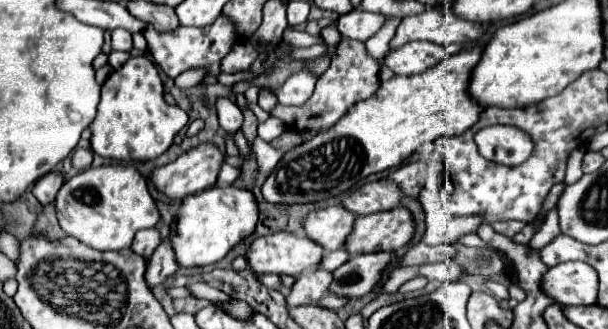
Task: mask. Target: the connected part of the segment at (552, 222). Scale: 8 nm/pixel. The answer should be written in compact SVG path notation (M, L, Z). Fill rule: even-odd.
M553 207L549 213L547 213L547 219L545 223L541 225L541 229L533 235L533 239L529 241L529 245L533 245L535 249L543 249L547 243L551 243L557 235L561 235L561 229L559 229L559 217L557 217L557 207Z

